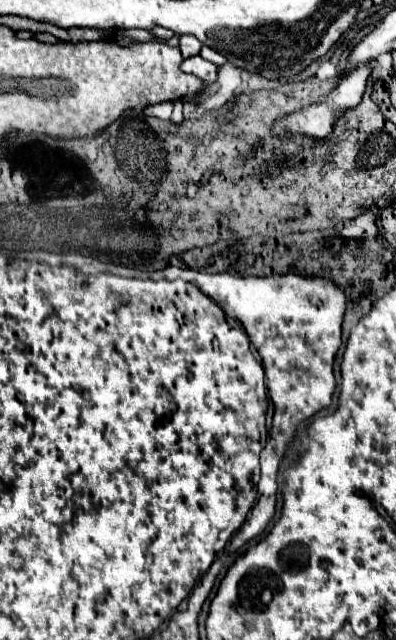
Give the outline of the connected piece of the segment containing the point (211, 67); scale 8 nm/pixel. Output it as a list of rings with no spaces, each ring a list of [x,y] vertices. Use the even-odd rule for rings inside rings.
[[[192,56],[192,58],[186,58],[182,62],[182,72],[190,72],[190,74],[196,74],[198,78],[202,78],[204,82],[212,84],[216,80],[216,72],[218,72],[218,66],[204,60],[202,56]]]

